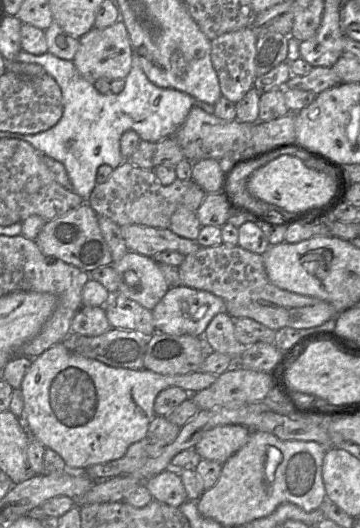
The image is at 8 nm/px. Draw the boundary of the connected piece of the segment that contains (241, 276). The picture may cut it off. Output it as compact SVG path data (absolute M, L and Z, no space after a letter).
M238 245L200 247L185 256L179 266L181 285L205 290L221 297L226 312L233 318L247 317L275 331L283 327L308 329L335 319L335 307L316 297L305 296L281 289L271 283L266 273L264 258Z

